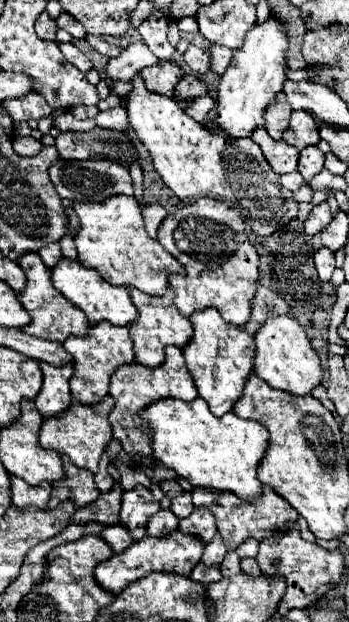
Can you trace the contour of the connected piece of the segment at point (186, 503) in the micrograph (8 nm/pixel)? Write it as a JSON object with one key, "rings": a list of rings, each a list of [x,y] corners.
{"rings":[[[184,492],[184,494],[176,496],[176,498],[172,498],[172,506],[170,506],[170,510],[172,510],[178,518],[184,518],[184,516],[192,514],[192,510],[194,510],[192,496],[190,496],[188,492]]]}

